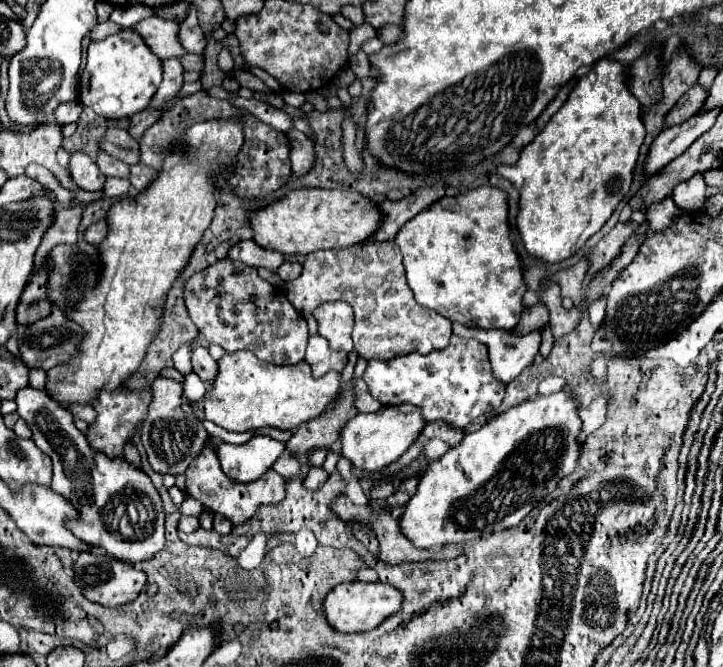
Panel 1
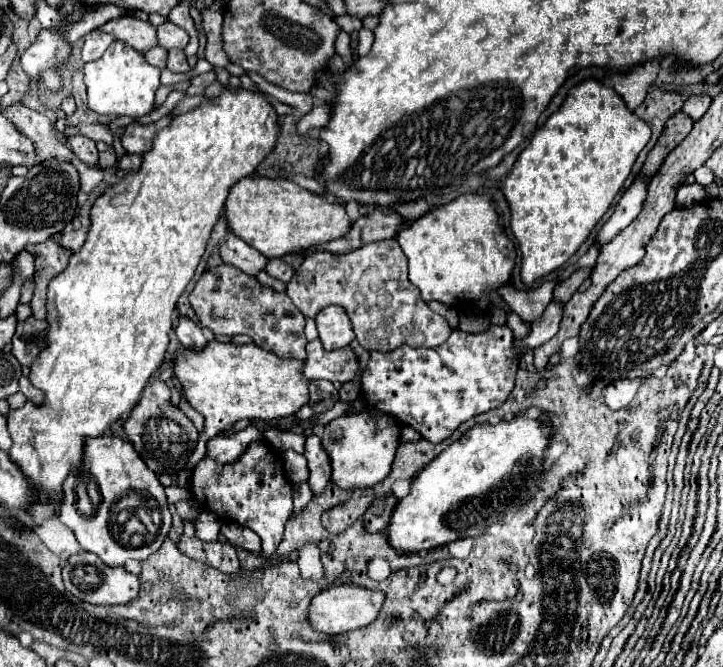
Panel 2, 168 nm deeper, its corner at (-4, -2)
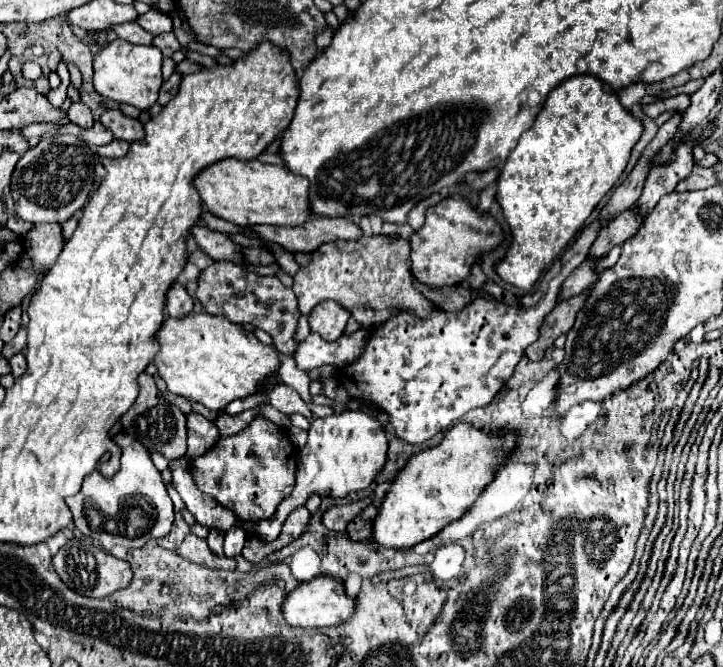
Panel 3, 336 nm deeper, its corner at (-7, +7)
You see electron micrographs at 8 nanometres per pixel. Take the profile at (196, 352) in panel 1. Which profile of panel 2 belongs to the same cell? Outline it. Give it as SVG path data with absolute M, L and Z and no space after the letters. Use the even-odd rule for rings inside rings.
M180 317L178 323L176 323L176 329L174 329L180 345L184 349L204 349L208 345L208 339L204 337L202 333L202 327L198 327L194 321L186 319L186 317Z

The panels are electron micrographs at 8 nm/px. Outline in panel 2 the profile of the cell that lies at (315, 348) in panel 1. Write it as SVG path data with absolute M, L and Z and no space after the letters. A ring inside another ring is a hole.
M310 341L306 345L308 357L304 365L304 377L306 379L328 379L328 381L340 381L346 383L354 379L354 373L358 369L358 359L350 347L326 351L322 343Z

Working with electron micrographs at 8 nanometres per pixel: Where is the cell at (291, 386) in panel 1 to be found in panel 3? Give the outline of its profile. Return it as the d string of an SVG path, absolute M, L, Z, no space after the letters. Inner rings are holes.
M207 312L165 318L165 324L157 330L157 342L161 350L153 358L153 364L169 392L185 396L191 402L201 402L211 410L223 410L231 400L253 394L261 382L279 370L279 358L273 346L261 344L251 330Z

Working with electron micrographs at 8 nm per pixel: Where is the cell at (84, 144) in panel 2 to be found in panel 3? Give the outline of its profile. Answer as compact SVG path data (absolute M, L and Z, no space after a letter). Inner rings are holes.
M73 102L69 112L67 112L69 120L81 128L91 128L93 126L93 116L91 116L91 110L83 104L83 102Z

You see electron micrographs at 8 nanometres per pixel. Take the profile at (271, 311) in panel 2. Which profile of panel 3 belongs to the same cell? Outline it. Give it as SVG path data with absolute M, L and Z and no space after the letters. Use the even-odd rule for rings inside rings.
M213 262L199 274L199 288L197 298L203 304L205 312L221 314L237 324L253 324L255 328L265 330L273 340L277 350L285 354L293 354L297 342L293 338L297 328L297 300L291 288L283 286L279 278L259 276L253 272L245 272L241 266L231 262Z

